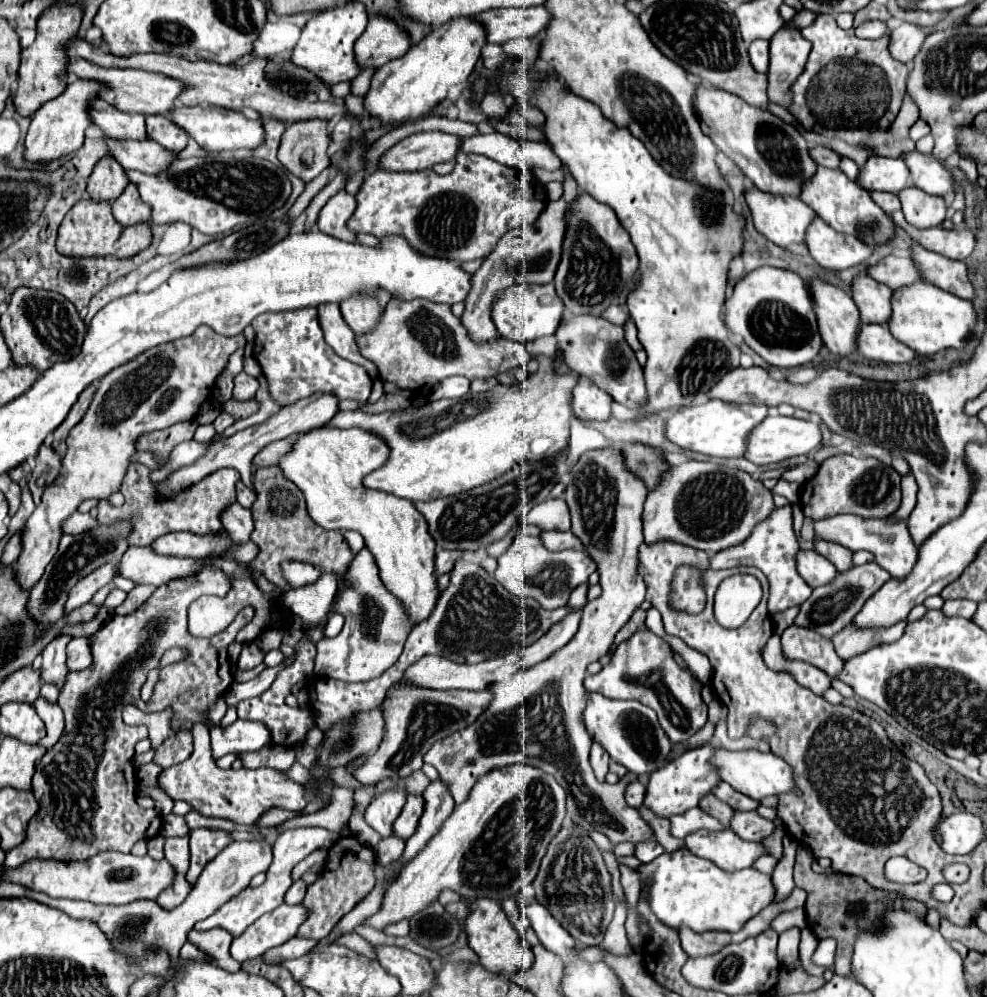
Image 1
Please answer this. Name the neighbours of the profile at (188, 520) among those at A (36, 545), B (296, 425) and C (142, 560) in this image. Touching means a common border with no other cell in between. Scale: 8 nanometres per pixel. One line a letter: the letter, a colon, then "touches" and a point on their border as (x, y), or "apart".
A: touches (124, 476)
B: touches (195, 483)
C: touches (141, 545)

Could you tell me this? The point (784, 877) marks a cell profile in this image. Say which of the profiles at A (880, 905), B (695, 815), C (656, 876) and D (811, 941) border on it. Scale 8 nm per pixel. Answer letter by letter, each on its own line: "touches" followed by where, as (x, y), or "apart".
A: touches (793, 866)
B: apart
C: touches (774, 888)
D: apart

